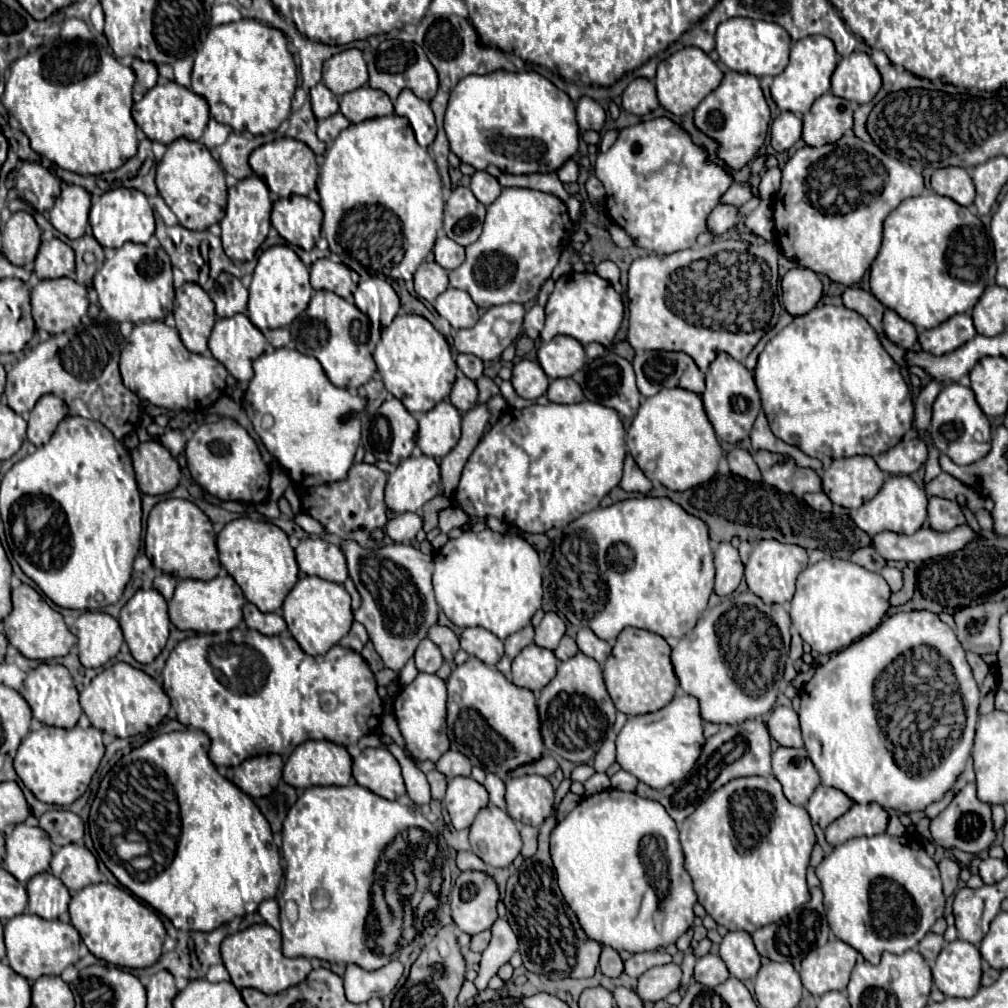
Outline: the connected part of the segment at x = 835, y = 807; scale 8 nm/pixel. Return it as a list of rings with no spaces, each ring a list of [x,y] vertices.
[[[818,786],[816,792],[812,794],[812,798],[806,804],[806,810],[812,818],[812,822],[816,822],[822,830],[832,824],[836,818],[840,818],[842,814],[846,814],[852,806],[852,800],[836,790],[836,788],[828,788],[828,786]]]

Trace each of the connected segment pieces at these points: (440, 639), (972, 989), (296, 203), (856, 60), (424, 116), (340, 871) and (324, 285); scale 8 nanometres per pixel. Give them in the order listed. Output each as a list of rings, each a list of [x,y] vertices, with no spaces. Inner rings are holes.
[[[434,624],[430,630],[428,630],[428,638],[440,646],[442,654],[444,654],[444,660],[446,662],[452,662],[454,654],[460,650],[460,644],[458,644],[458,636],[448,628],[448,626],[442,626],[442,624]]]
[[[964,940],[948,942],[932,966],[934,984],[946,996],[972,998],[980,988],[982,958],[974,944]]]
[[[306,196],[280,198],[272,208],[272,226],[286,242],[309,251],[320,238],[322,210]]]
[[[852,52],[842,58],[832,74],[832,94],[858,104],[870,102],[880,86],[880,72],[864,52]]]
[[[404,90],[400,92],[398,100],[394,102],[394,112],[398,116],[404,116],[410,120],[414,132],[416,132],[416,140],[422,148],[428,148],[434,138],[436,138],[436,122],[434,122],[434,114],[428,102],[420,100],[412,90]]]
[[[358,784],[348,786],[312,786],[292,804],[282,827],[282,854],[286,860],[286,882],[278,903],[284,956],[320,958],[326,962],[354,962],[364,970],[376,970],[388,964],[388,956],[376,956],[364,944],[364,920],[371,911],[375,869],[386,847],[404,828],[418,826],[416,810],[390,802]]]
[[[328,258],[316,260],[310,270],[310,282],[314,290],[330,290],[346,300],[352,298],[350,268],[340,262],[332,262]]]

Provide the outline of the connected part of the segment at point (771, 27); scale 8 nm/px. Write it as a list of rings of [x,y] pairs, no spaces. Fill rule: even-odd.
[[[732,18],[718,26],[716,30],[716,52],[720,62],[736,72],[748,72],[758,78],[762,76],[778,76],[786,64],[790,54],[790,36],[776,22],[752,20],[752,18]]]

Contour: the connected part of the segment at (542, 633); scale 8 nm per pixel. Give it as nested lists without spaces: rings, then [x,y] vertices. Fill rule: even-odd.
[[[546,612],[542,622],[536,628],[534,644],[542,646],[542,648],[548,648],[548,650],[554,650],[564,634],[566,634],[564,620],[558,614],[554,614],[554,612]]]

